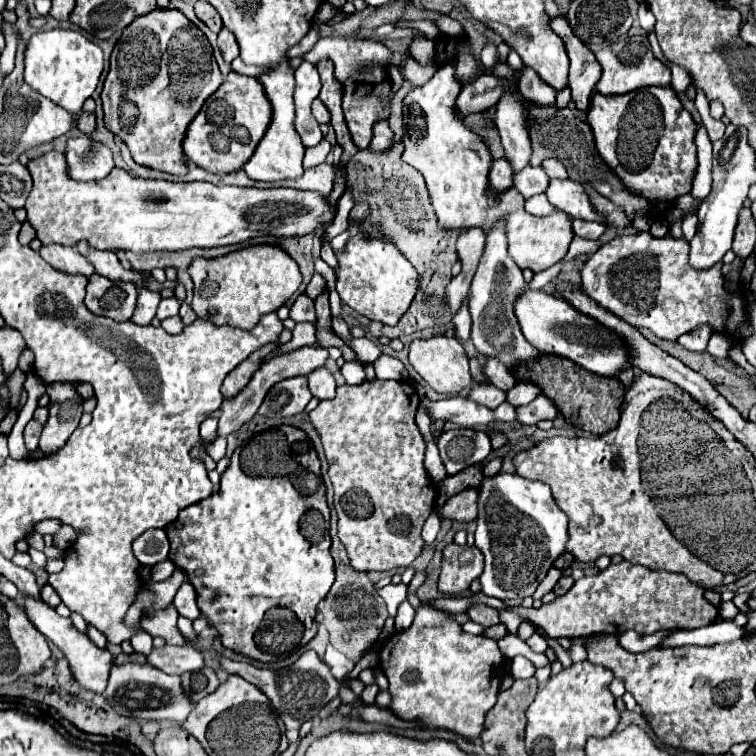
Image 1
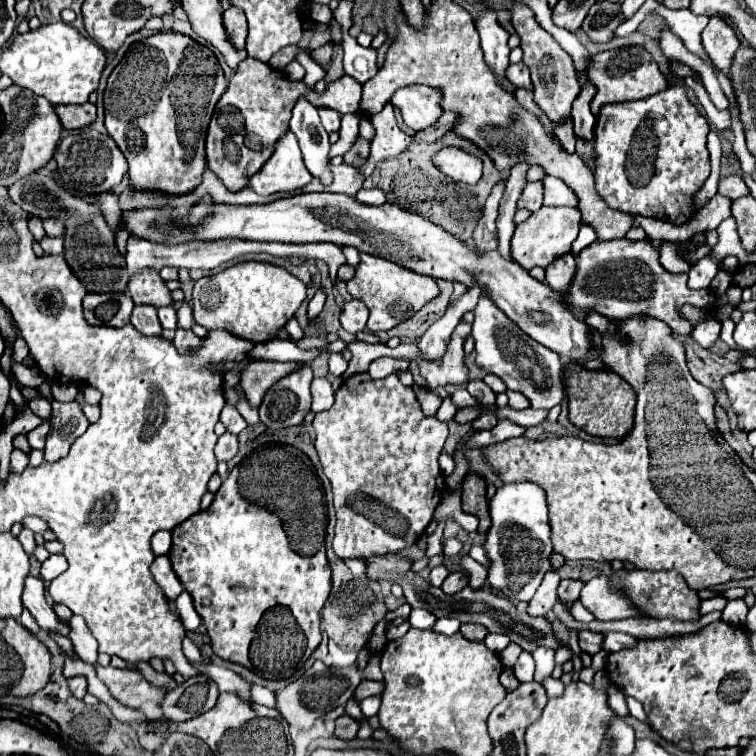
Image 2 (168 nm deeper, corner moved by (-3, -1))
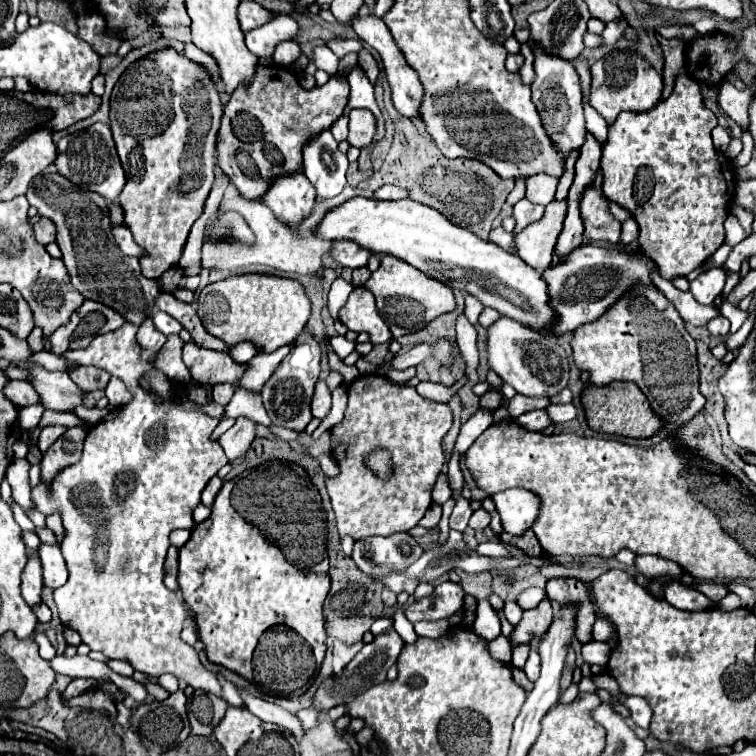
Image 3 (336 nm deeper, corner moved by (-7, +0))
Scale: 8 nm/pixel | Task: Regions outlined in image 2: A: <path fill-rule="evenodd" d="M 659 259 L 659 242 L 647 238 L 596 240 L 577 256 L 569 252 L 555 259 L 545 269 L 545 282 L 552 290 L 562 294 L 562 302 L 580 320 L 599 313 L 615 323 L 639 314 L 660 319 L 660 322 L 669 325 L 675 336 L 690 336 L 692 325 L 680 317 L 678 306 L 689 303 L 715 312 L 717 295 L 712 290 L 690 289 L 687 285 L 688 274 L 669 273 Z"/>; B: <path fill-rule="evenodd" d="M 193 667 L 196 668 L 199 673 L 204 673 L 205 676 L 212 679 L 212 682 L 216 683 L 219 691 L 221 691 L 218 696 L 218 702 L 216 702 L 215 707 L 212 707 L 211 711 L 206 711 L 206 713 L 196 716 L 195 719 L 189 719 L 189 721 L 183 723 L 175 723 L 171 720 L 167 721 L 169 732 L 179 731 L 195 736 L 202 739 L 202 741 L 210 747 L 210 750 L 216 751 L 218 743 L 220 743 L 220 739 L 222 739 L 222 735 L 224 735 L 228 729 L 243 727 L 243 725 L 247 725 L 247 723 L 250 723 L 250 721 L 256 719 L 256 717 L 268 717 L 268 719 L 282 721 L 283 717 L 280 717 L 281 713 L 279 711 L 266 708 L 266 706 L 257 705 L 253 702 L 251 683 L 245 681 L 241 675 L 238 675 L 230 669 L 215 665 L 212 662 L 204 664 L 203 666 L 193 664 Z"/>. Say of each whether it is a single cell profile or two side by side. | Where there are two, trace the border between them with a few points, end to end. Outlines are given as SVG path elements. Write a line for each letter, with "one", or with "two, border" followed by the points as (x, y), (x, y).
A: two, border (575, 256), (575, 270), (569, 285), (562, 295)
B: two, border (221, 692), (234, 692), (248, 703), (253, 703)

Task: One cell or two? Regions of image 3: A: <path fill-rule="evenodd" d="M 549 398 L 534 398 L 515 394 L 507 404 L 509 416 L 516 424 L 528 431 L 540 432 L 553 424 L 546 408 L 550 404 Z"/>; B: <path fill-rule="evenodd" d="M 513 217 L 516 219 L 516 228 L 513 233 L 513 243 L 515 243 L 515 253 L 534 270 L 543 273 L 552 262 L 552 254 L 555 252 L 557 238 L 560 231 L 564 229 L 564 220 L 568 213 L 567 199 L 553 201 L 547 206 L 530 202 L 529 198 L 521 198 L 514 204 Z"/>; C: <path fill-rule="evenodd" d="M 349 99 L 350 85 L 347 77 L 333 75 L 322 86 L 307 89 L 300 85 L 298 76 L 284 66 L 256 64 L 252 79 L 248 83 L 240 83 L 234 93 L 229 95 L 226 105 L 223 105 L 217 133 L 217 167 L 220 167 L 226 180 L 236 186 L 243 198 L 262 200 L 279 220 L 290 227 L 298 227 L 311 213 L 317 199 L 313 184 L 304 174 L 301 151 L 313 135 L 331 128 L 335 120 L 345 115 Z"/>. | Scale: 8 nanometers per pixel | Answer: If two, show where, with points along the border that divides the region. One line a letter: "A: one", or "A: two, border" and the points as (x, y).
A: two, border (544, 409), (531, 409), (512, 418)
B: two, border (545, 206), (543, 213), (538, 219), (532, 221), (513, 235)
C: two, border (302, 169), (276, 175), (268, 183), (261, 199)

